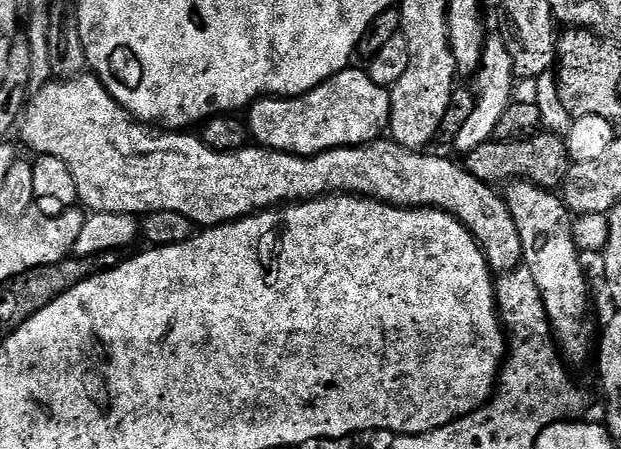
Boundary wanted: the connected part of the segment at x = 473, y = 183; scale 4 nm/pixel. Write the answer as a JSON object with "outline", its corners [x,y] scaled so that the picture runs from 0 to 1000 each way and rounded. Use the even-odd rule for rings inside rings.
{"outline":[[[135,163],[124,169],[122,176],[89,176],[72,187],[71,194],[61,196],[43,223],[43,236],[34,258],[34,292],[35,283],[37,310],[56,334],[55,343],[58,347],[77,345],[79,350],[98,350],[98,359],[105,359],[105,367],[111,367],[111,385],[118,385],[118,403],[124,403],[127,452],[147,474],[195,474],[232,483],[246,470],[272,468],[274,472],[296,477],[298,483],[309,488],[322,508],[332,510],[337,506],[351,506],[356,497],[375,497],[382,488],[391,488],[396,479],[409,479],[414,470],[427,470],[440,461],[467,457],[491,443],[515,443],[520,434],[564,430],[568,434],[588,434],[593,443],[610,443],[617,452],[631,452],[636,461],[697,461],[704,470],[721,470],[725,479],[734,479],[734,483],[765,521],[765,532],[770,535],[771,548],[778,552],[778,561],[784,575],[784,588],[789,590],[792,606],[815,608],[829,604],[842,586],[839,519],[833,519],[833,501],[820,474],[815,441],[812,441],[805,428],[802,434],[802,430],[797,428],[802,423],[799,423],[792,410],[778,408],[768,394],[762,394],[762,385],[755,385],[744,361],[731,363],[729,356],[718,354],[713,345],[694,345],[696,341],[660,336],[623,305],[605,310],[604,316],[589,318],[580,327],[544,327],[543,332],[519,336],[509,345],[469,345],[464,336],[438,336],[415,323],[399,323],[393,327],[390,336],[346,336],[341,327],[333,325],[319,298],[290,296],[282,287],[245,290],[238,276],[225,274],[224,267],[216,265],[216,261],[176,209],[166,183],[150,163]]]}

